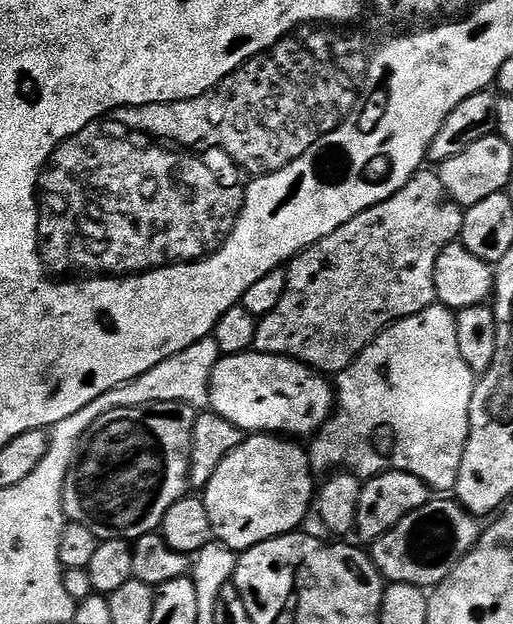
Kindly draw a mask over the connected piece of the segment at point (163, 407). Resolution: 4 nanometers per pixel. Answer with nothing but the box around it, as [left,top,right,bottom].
[63,404,196,542]

